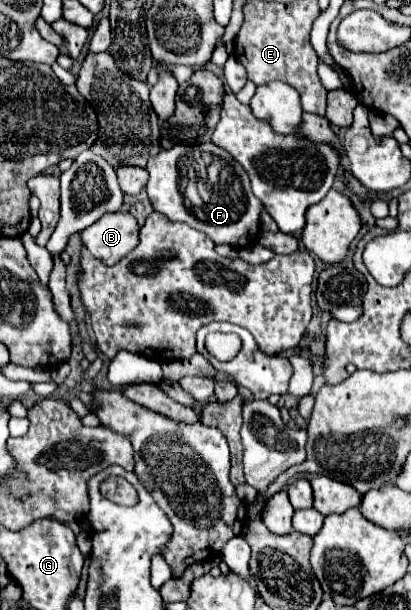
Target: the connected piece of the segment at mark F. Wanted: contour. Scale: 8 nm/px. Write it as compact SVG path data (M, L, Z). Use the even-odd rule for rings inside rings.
M196 143L196 145L174 145L172 149L162 149L156 157L148 161L148 197L154 207L154 211L166 215L170 221L186 223L202 233L206 233L216 245L232 245L232 247L248 247L258 239L260 233L260 213L262 203L250 189L250 179L240 163L234 161L234 157L214 143Z

